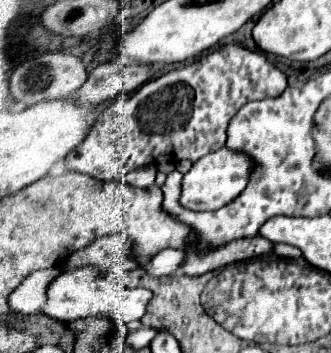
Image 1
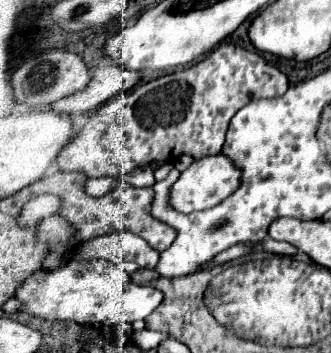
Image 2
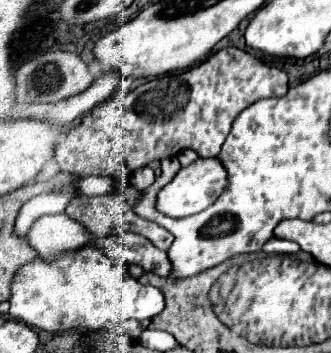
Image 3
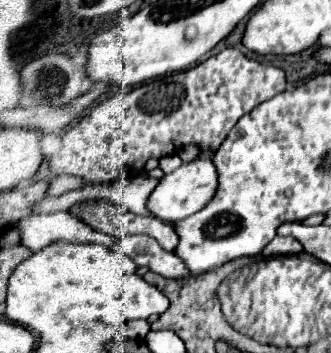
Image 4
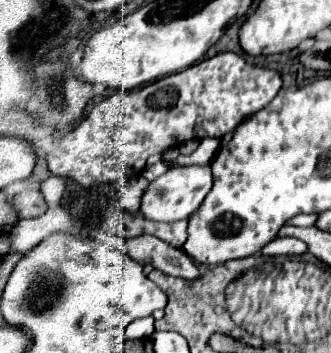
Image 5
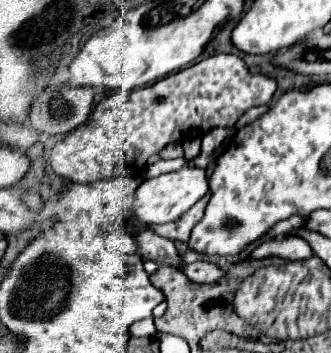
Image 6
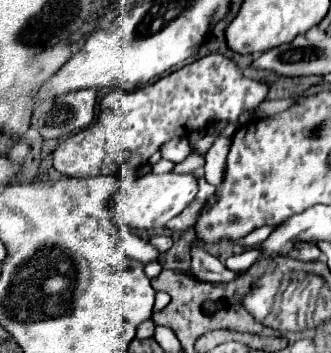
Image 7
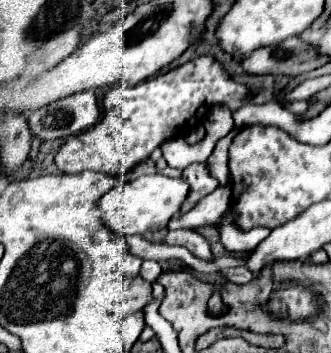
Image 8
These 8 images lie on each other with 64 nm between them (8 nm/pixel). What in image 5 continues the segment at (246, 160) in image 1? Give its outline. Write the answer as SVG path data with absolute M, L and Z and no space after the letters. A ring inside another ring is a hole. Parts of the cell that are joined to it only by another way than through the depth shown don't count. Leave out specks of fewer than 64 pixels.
M178 166L150 182L150 188L142 196L140 210L146 218L158 222L174 222L188 218L206 198L212 188L212 170L210 166Z

